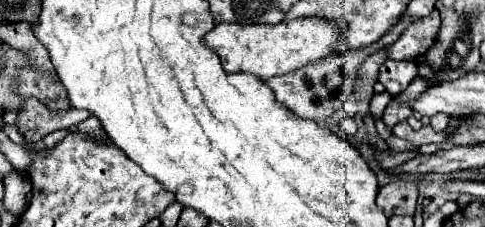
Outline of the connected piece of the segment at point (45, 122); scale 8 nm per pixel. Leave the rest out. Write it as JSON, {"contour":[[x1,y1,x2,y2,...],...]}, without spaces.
{"contour":[[29,97,29,99,25,99,25,103,19,111,17,129,25,135,25,139,39,141,43,135,57,131,57,129,69,129,69,127,85,121,87,117,91,117,89,111,75,109,75,107,71,107,71,111,63,111,63,115,59,115,59,111,47,111,45,105,41,105,37,99]]}

